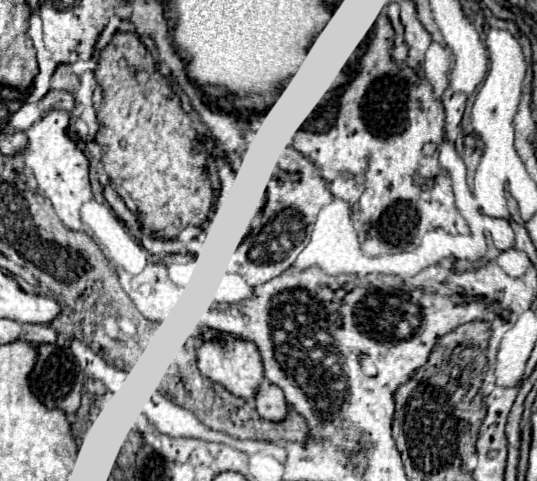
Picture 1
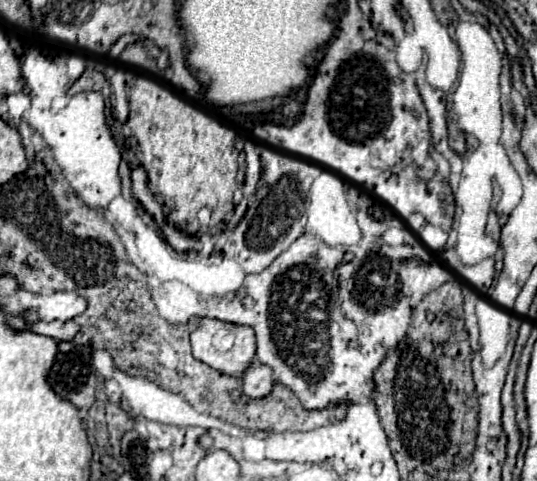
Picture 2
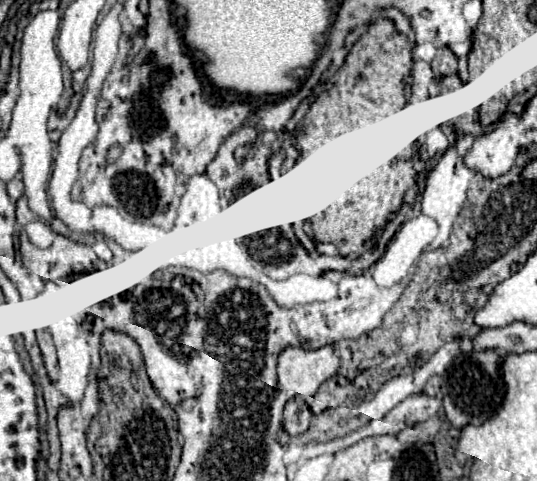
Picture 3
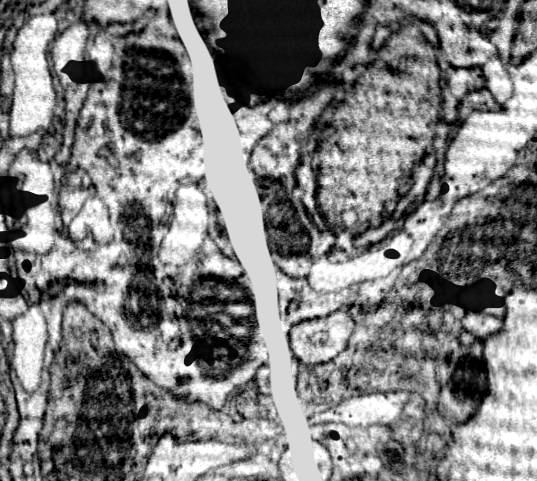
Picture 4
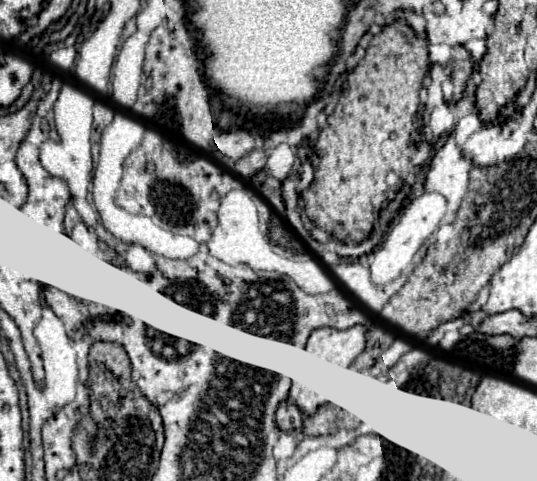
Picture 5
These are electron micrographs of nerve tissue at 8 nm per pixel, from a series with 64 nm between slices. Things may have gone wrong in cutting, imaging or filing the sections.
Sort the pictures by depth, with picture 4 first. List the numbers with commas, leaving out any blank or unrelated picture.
4, 2, 1, 3, 5

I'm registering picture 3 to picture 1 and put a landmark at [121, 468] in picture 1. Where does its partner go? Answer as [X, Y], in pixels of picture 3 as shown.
[448, 472]

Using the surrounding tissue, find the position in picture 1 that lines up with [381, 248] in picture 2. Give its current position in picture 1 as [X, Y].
[395, 278]

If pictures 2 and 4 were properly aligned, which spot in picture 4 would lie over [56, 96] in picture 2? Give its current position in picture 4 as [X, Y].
[519, 113]

